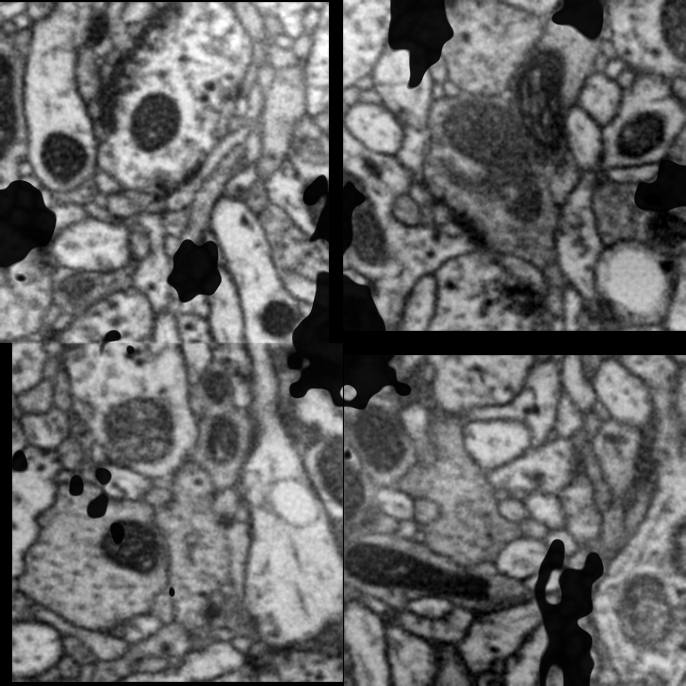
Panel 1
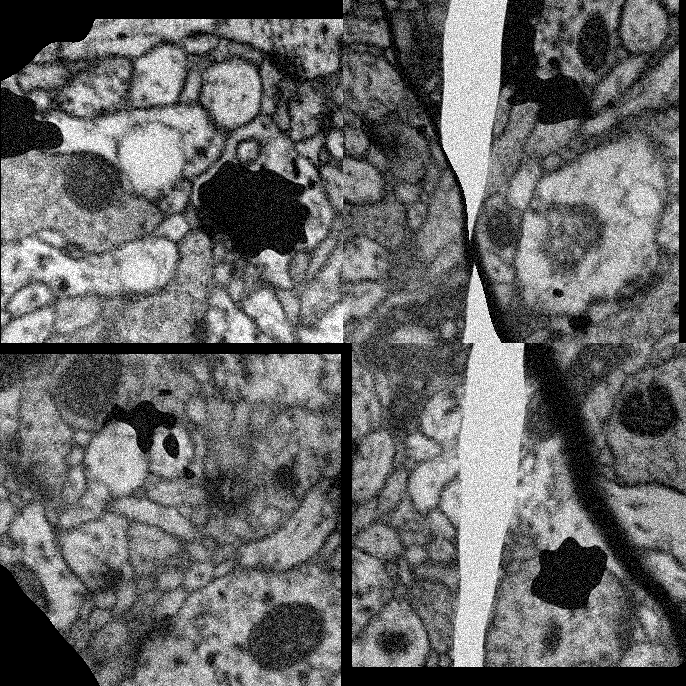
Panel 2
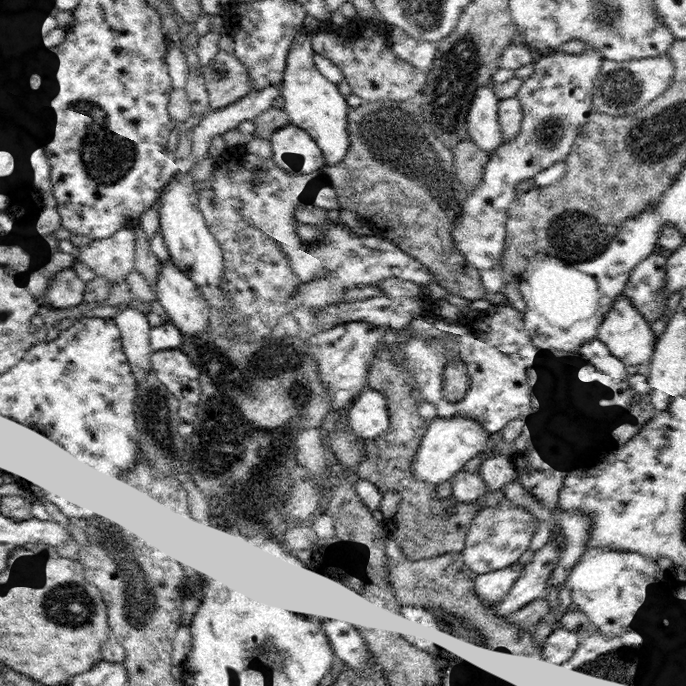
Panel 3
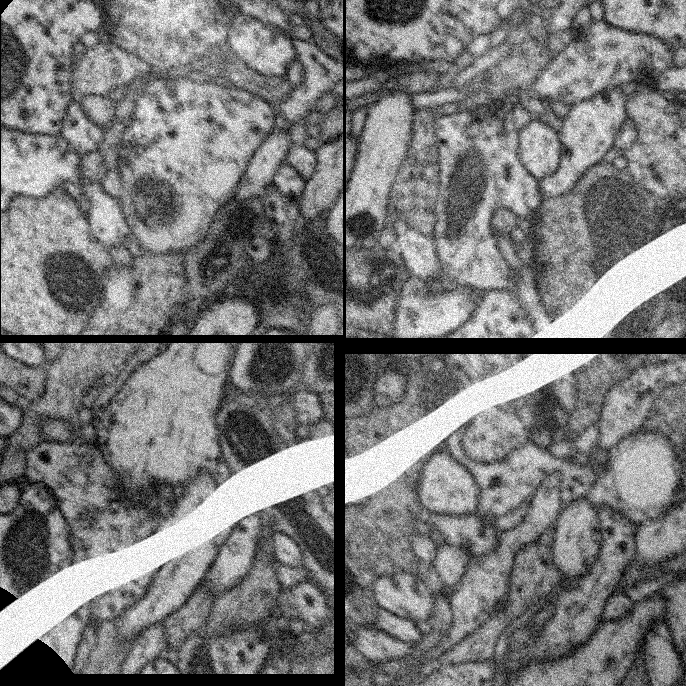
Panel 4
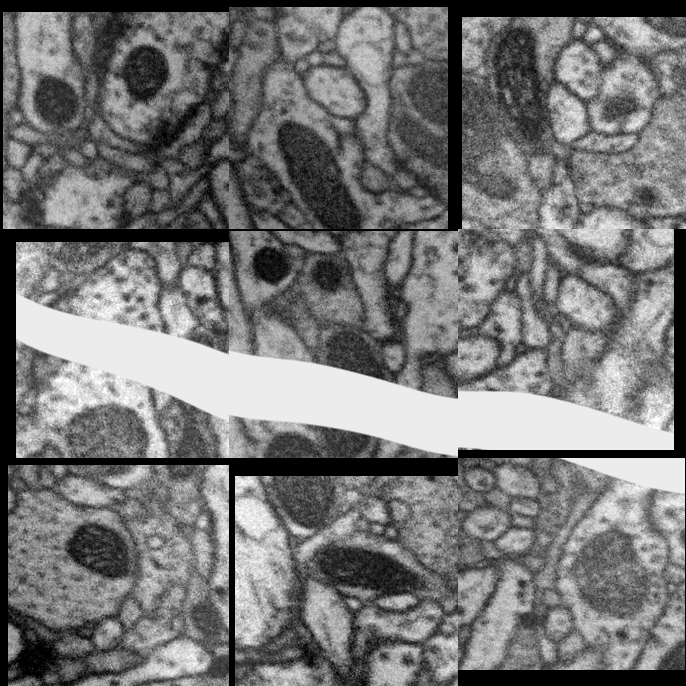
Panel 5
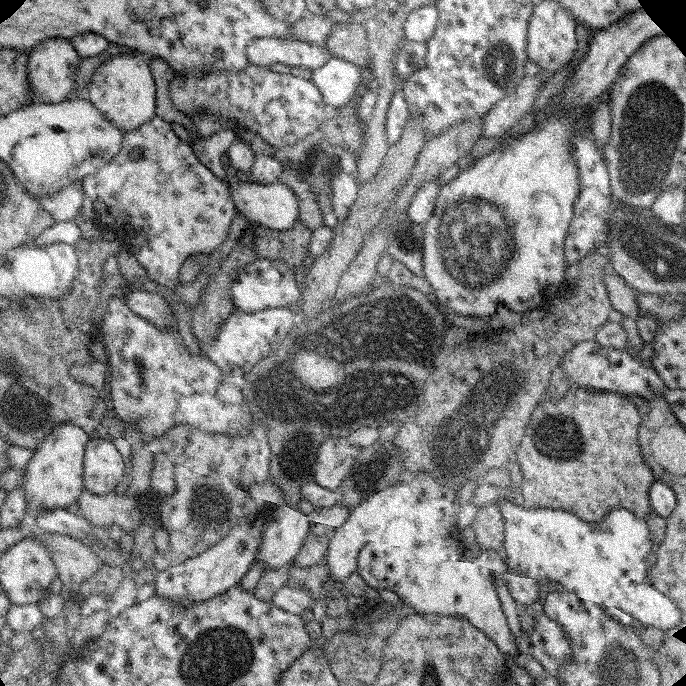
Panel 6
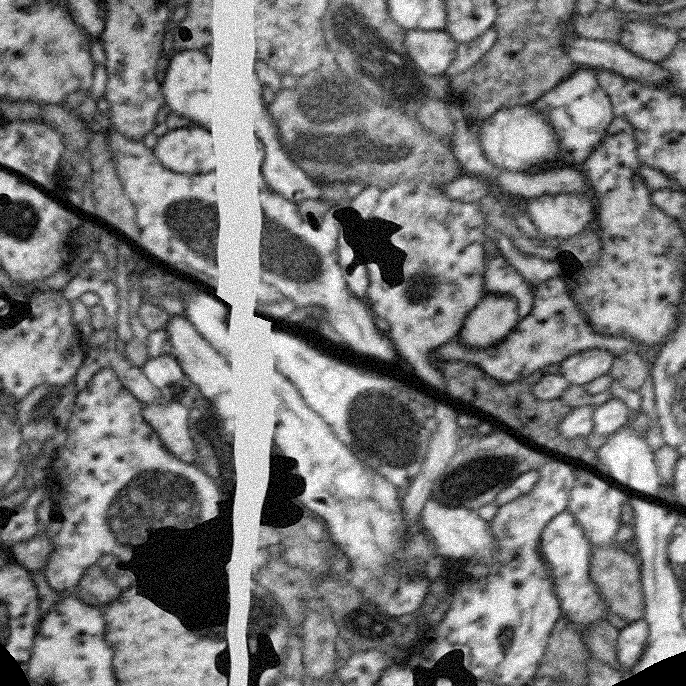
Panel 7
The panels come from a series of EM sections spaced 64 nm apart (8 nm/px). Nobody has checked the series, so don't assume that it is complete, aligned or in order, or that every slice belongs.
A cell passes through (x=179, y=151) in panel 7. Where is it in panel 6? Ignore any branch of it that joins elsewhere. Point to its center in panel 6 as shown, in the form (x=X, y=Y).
(x=104, y=465)

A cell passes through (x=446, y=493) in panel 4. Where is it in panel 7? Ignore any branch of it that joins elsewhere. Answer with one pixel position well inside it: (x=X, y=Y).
(x=490, y=319)

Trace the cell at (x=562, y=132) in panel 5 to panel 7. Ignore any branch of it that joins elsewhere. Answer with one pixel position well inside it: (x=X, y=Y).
(x=434, y=51)

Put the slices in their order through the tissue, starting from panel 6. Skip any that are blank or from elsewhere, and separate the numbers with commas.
6, 2, 3, 4, 1, 5, 7

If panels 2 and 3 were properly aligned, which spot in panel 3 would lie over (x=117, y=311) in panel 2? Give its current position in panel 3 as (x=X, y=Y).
(x=450, y=191)

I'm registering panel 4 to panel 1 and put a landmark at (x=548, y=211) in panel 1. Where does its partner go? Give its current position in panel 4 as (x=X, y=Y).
(x=628, y=365)

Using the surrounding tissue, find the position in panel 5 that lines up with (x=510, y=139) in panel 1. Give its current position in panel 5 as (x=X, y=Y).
(x=489, y=112)

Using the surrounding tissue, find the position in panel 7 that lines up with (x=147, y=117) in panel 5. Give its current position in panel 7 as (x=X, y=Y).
(x=47, y=255)

